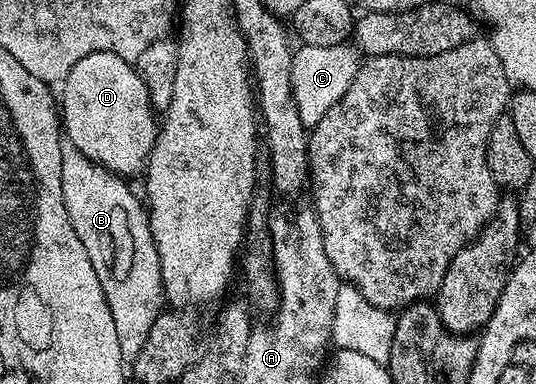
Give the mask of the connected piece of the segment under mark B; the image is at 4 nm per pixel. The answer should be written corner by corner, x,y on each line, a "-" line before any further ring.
71,141
63,143
64,207
74,232
78,232
78,240
82,240
90,256
90,264
94,264
94,272
98,272
110,316
114,316
114,329
118,331
118,348
122,348
124,359
133,360
146,344
155,318
162,313
166,291
160,275
160,253
148,225
145,203
132,195
124,181
95,158
86,157

